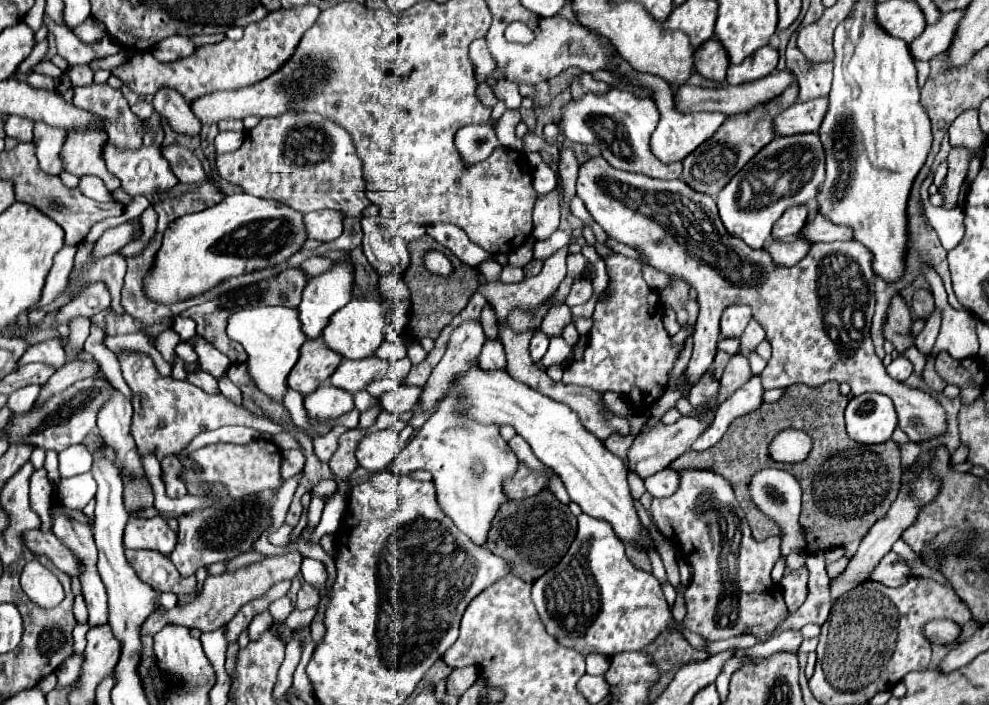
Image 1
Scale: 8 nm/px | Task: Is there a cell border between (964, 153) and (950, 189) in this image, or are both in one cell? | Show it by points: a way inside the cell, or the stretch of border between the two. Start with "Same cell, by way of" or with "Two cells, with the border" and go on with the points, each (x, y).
Same cell, by way of (958, 171)

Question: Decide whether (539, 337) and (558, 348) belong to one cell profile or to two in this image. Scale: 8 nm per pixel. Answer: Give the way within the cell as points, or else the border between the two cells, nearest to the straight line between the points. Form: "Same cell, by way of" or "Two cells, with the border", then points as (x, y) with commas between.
Two cells, with the border (541, 365), (541, 360), (546, 354), (549, 347), (549, 337)

